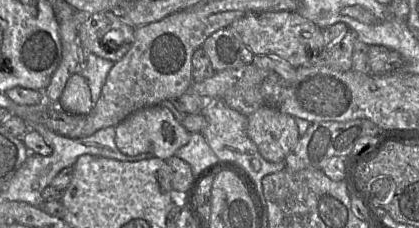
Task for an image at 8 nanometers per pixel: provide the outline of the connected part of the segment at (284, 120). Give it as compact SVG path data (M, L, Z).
M266 106L247 116L246 134L271 163L283 161L300 137L294 117Z

